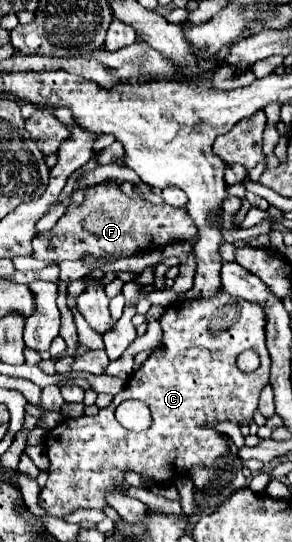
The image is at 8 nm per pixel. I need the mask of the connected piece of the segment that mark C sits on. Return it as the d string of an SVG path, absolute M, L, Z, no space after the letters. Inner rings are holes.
M213 296L209 300L177 300L173 302L163 318L163 344L151 352L147 362L129 378L127 386L113 398L113 402L99 410L97 416L81 416L81 418L67 418L59 426L47 431L44 446L50 461L49 482L41 490L39 506L55 518L63 518L73 510L79 508L97 508L103 510L107 506L105 494L107 490L123 494L113 482L123 480L125 470L133 470L139 476L147 476L155 482L169 482L173 474L189 474L189 470L197 464L213 464L215 458L229 452L227 440L215 432L201 428L203 422L251 422L253 412L257 410L257 400L261 388L269 382L269 366L271 358L265 348L265 312L261 304L249 304L239 296ZM243 350L255 350L261 356L261 366L245 374L237 368L237 356ZM137 398L145 402L153 416L153 426L145 432L131 432L115 420L115 408L127 400Z

